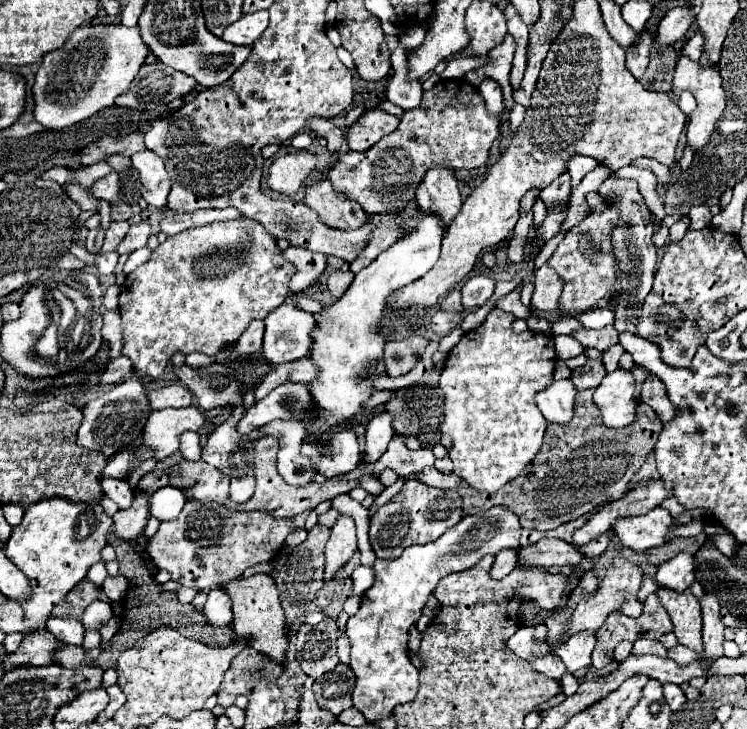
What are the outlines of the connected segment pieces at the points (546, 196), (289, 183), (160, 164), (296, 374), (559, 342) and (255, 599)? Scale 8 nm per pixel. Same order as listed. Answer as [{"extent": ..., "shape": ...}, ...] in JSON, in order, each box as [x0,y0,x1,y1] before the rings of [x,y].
[{"extent":[542,171,570,209],"shape":[[[568,171],[562,173],[552,185],[546,185],[542,189],[542,201],[548,209],[552,205],[560,205],[560,209],[564,209],[568,203],[568,197],[570,197],[570,175],[568,175]]]},{"extent":[268,151,318,195],"shape":[[[296,151],[278,157],[268,169],[268,187],[280,195],[296,193],[308,175],[318,169],[316,155],[310,151]]]},{"extent":[132,149,170,207],"shape":[[[150,149],[134,153],[132,165],[140,175],[140,193],[144,201],[152,207],[166,207],[166,197],[170,193],[170,177],[166,173],[164,161]]]},{"extent":[288,357,318,383],"shape":[[[308,357],[304,359],[298,359],[288,375],[288,381],[294,381],[294,383],[310,383],[312,379],[316,379],[318,375],[318,369],[310,363]]]},{"extent":[554,335,584,361],"shape":[[[569,335],[554,336],[554,343],[557,358],[562,359],[562,361],[576,357],[584,351],[582,345]]]},{"extent":[224,575,288,665],"shape":[[[252,575],[248,579],[240,577],[224,583],[224,589],[230,593],[234,603],[232,627],[236,635],[240,639],[246,639],[248,645],[256,651],[262,651],[262,655],[270,655],[270,659],[278,659],[284,665],[288,653],[288,631],[274,579],[270,575]]]}]

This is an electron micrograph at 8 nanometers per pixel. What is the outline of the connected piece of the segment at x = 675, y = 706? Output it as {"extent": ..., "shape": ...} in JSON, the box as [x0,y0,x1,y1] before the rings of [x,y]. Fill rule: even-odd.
{"extent":[662,683,686,711],"shape":[[[666,683],[662,687],[664,687],[664,699],[666,699],[666,703],[670,705],[672,711],[678,711],[686,703],[684,691],[678,685],[674,685],[674,683]]]}

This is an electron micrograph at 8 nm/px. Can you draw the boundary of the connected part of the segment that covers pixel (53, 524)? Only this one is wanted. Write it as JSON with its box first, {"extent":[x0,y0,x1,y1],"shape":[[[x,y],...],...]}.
{"extent":[4,497,112,629],"shape":[[[62,497],[42,499],[24,509],[24,519],[12,529],[4,547],[6,557],[30,579],[32,599],[26,601],[26,625],[42,629],[54,605],[86,577],[86,571],[100,561],[100,551],[106,547],[106,535],[112,525],[100,503],[74,503]]]}

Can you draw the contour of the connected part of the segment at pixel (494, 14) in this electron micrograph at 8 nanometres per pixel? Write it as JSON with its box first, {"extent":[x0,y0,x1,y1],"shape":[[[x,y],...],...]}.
{"extent":[462,1,508,57],"shape":[[[478,1],[468,7],[466,27],[470,27],[470,43],[462,53],[470,57],[486,57],[488,51],[500,45],[508,33],[504,11],[490,1]]]}

